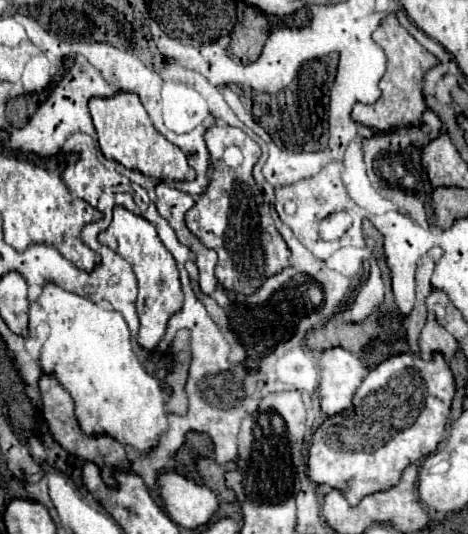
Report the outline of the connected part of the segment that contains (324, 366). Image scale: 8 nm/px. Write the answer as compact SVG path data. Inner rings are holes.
M330 348L320 358L320 406L328 416L346 410L366 376L362 362L344 348Z

